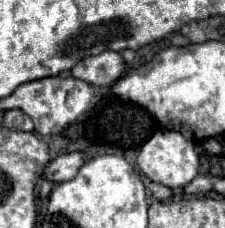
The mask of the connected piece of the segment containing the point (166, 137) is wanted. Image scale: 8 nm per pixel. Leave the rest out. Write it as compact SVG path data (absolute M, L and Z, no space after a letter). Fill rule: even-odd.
M162 129L162 131L154 133L154 137L150 137L150 141L146 141L146 145L142 145L142 149L138 153L138 167L142 169L142 173L148 179L162 183L170 189L176 189L176 187L188 185L198 175L200 157L194 151L194 143L188 141L182 133Z

